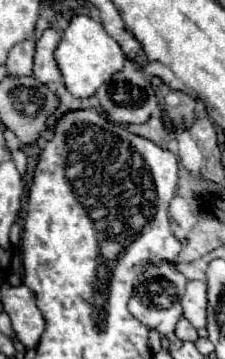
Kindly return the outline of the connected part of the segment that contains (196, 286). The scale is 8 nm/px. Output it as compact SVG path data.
M190 281L186 285L186 291L184 291L180 303L182 303L182 309L184 309L184 317L196 329L206 327L206 307L208 307L206 281Z

